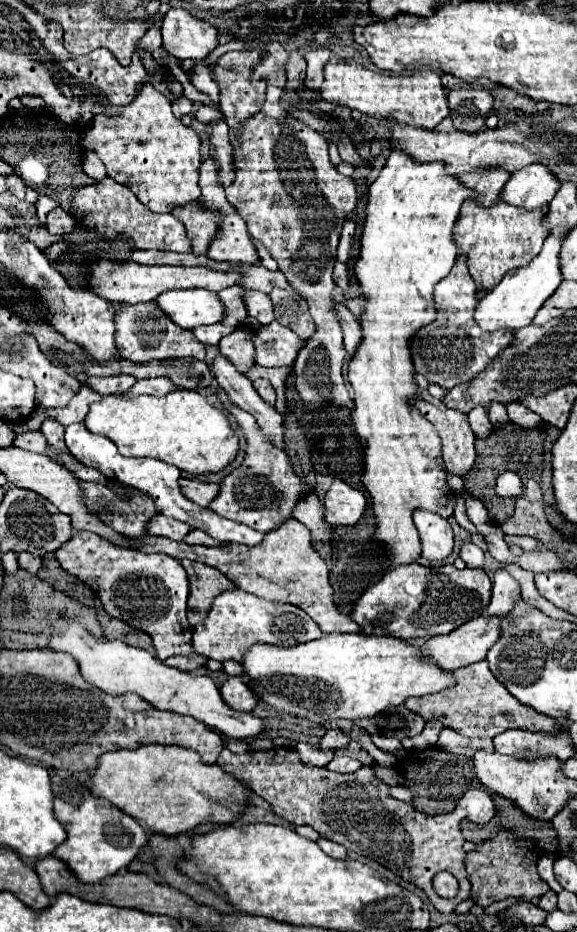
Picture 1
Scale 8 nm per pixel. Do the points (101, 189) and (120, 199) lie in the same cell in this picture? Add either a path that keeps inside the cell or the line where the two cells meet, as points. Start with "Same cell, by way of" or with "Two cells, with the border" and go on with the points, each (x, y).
Same cell, by way of (111, 193)

